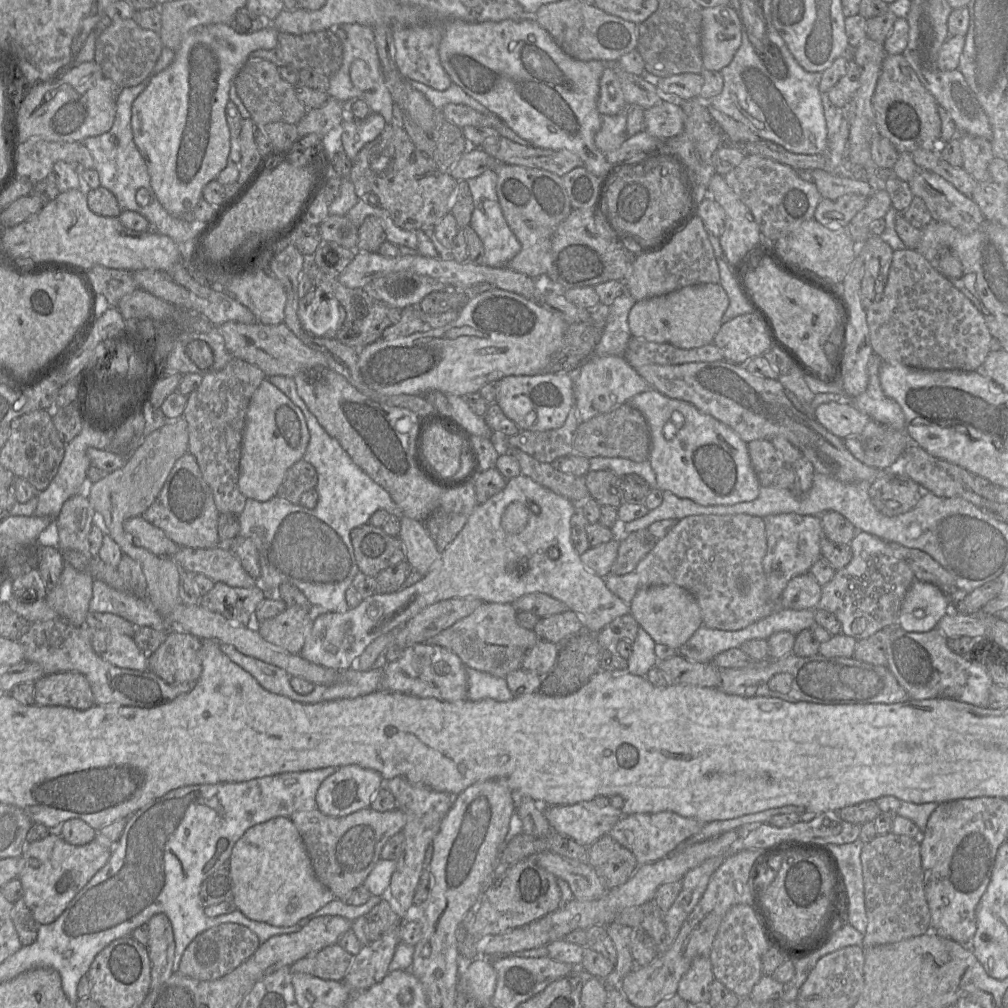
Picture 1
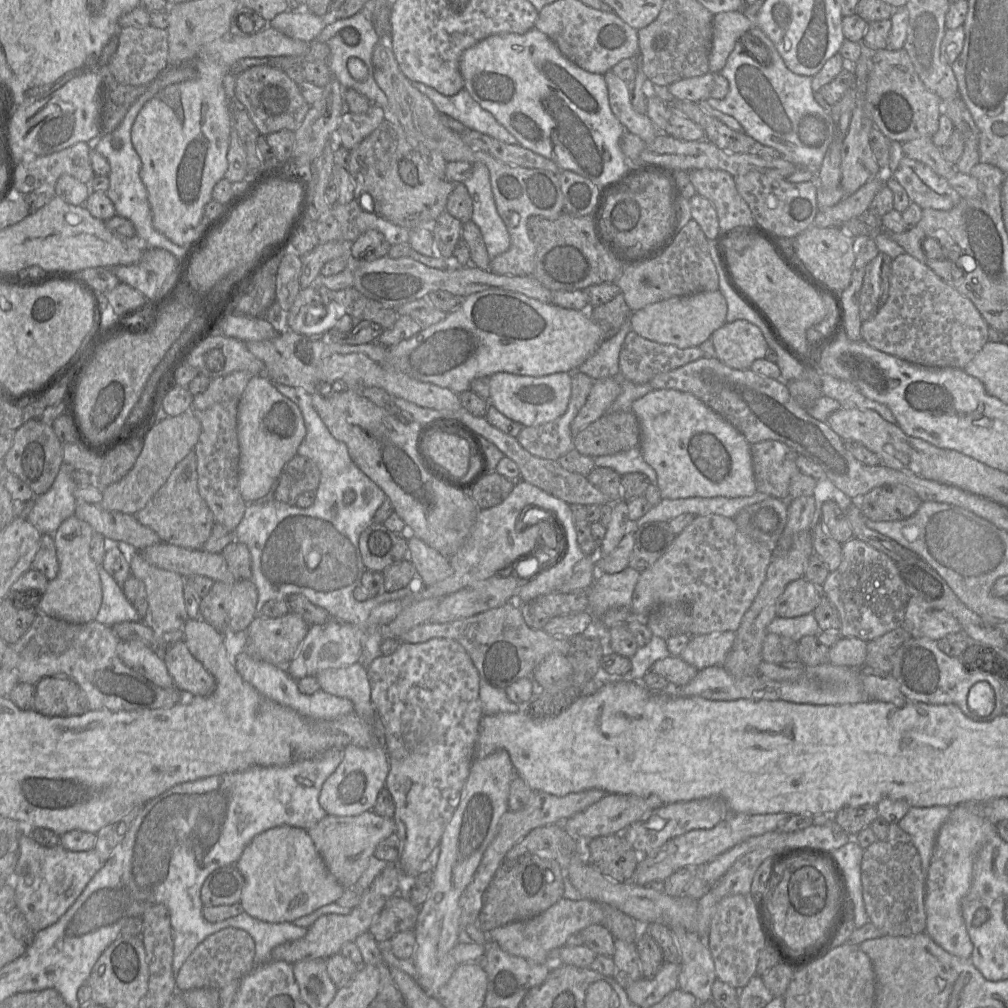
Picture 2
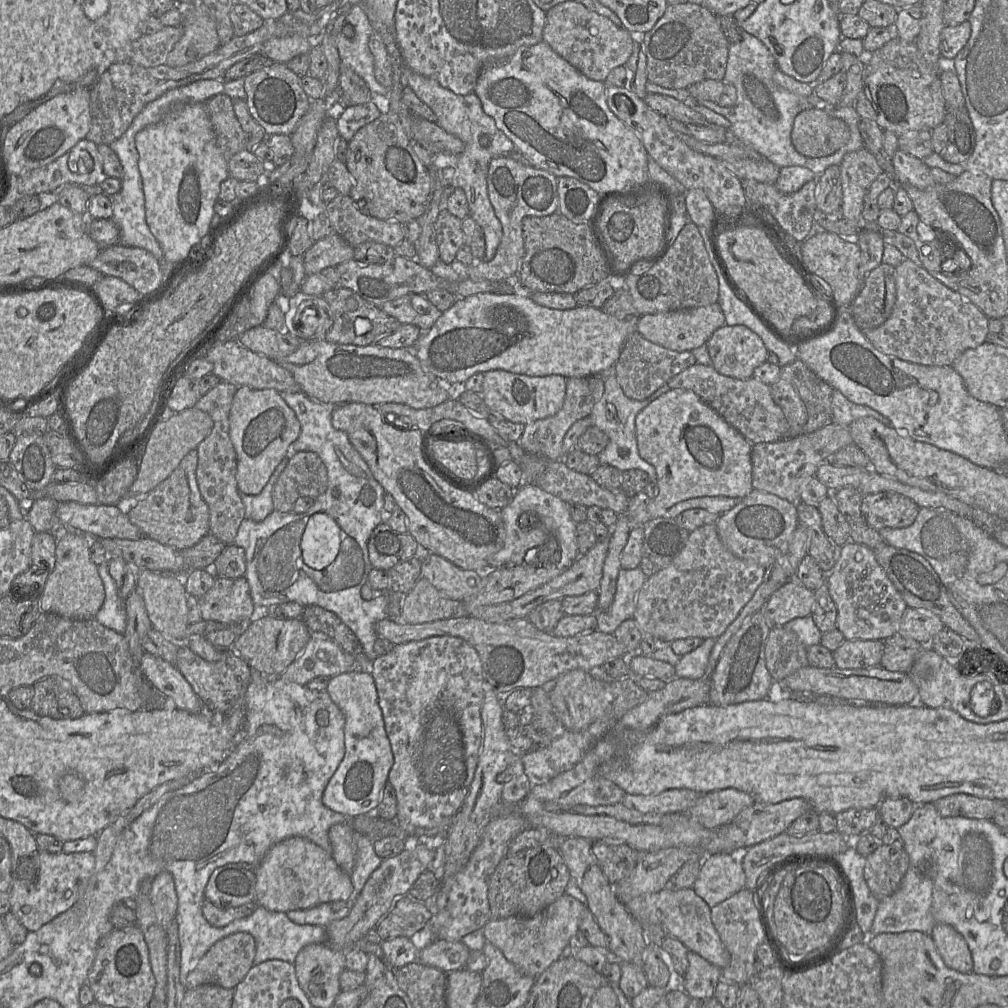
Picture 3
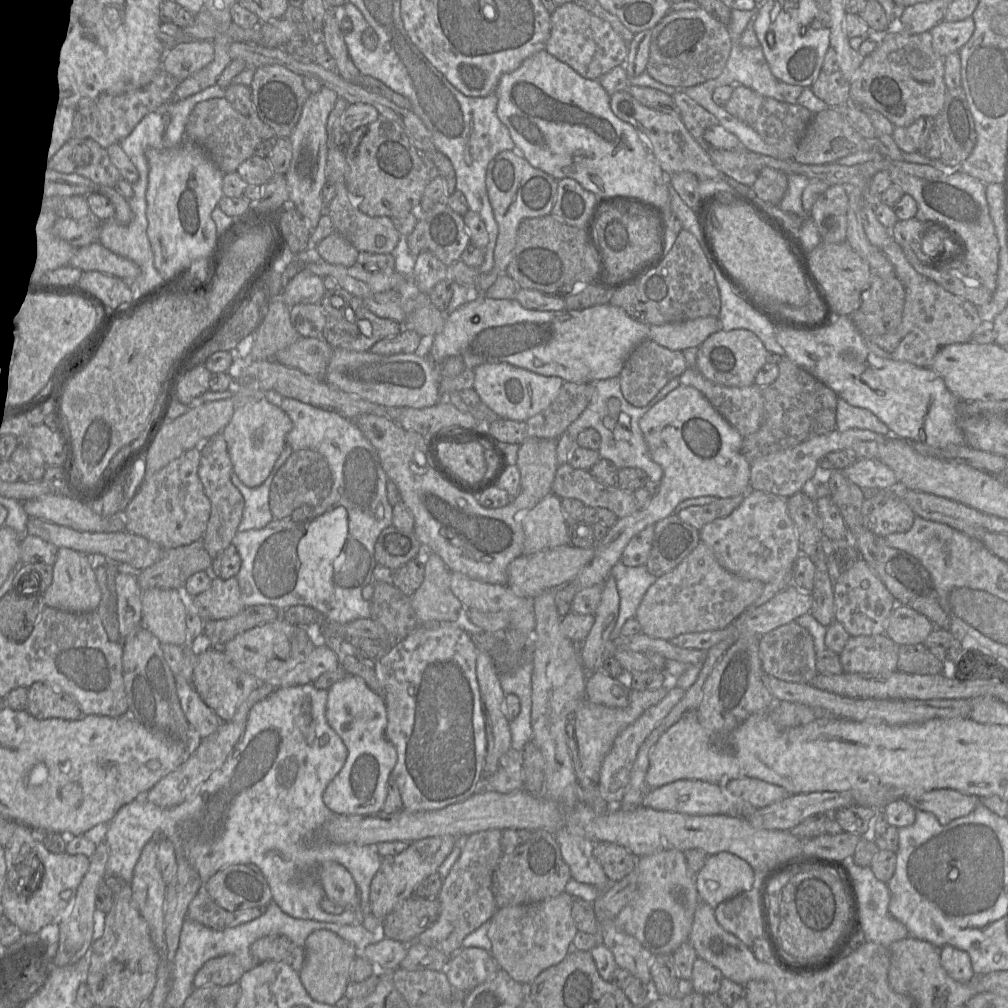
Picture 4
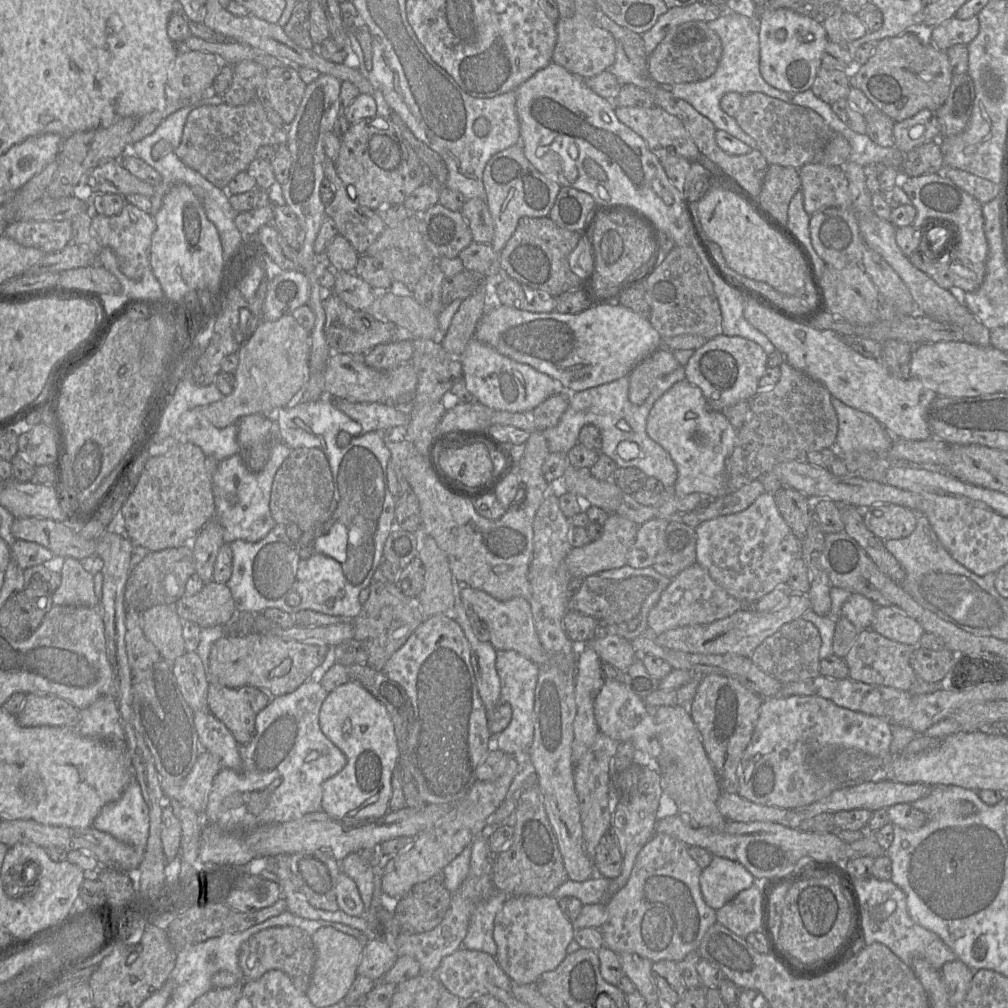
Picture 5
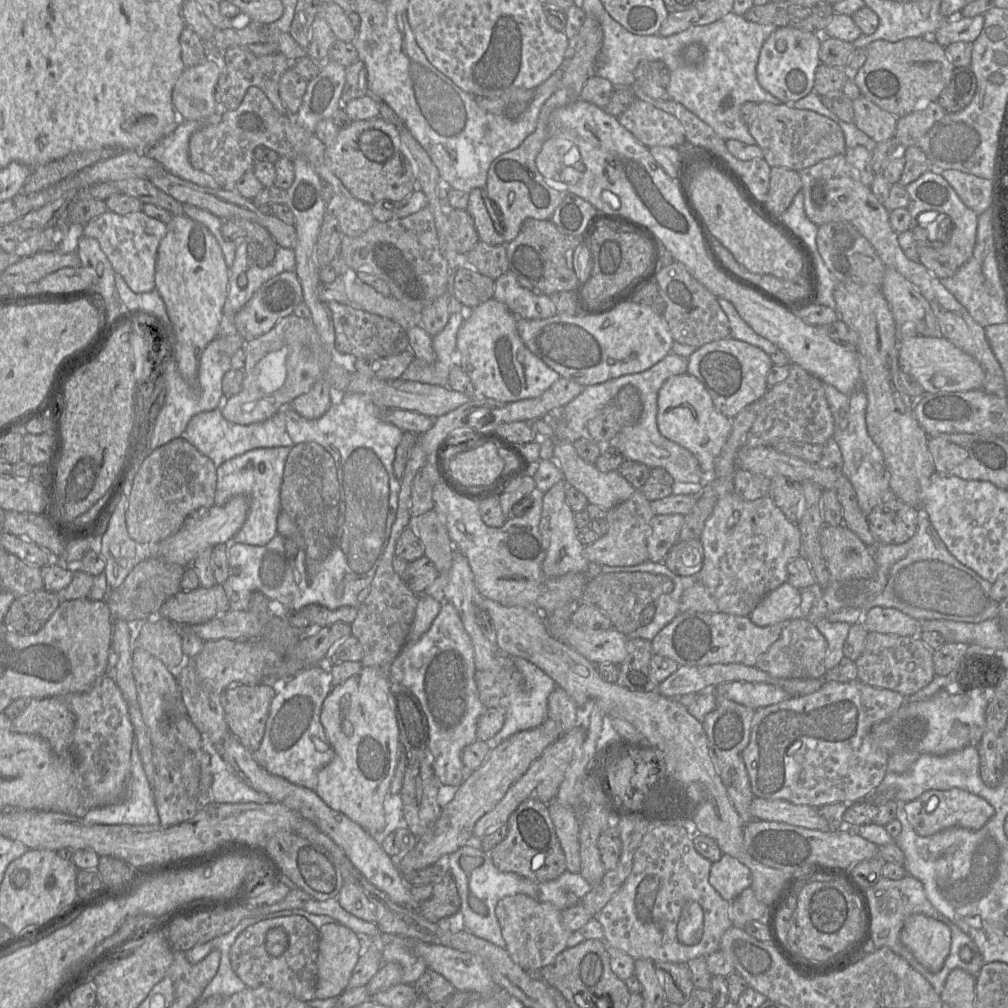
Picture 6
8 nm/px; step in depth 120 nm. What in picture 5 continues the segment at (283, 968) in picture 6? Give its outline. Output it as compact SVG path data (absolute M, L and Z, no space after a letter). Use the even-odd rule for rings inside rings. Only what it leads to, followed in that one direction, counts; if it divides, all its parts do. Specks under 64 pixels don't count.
M271 927L245 941L238 958L244 981L256 980L269 970L281 970L290 977L297 990L306 994L316 961L316 949L312 937L298 927Z

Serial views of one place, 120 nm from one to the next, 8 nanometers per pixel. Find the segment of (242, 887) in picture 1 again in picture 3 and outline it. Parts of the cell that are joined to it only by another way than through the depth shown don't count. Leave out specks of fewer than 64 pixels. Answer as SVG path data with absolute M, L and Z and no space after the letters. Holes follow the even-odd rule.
M300 836L273 845L254 870L257 905L270 911L308 909L321 903L347 900L353 893L351 876L337 865L331 853Z

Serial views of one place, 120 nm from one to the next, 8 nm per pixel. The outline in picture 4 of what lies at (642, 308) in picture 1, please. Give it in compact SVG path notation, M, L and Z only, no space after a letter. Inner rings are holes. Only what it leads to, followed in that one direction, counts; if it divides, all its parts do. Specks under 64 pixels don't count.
M701 317L681 322L650 325L649 338L671 351L699 347L711 334L722 331L718 317Z

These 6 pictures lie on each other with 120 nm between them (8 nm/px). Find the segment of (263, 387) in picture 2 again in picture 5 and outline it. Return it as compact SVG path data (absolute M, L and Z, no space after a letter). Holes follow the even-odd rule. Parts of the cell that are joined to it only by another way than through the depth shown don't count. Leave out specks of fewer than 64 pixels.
M255 413L241 417L237 426L239 454L248 470L258 473L269 460L275 439L275 422L269 415Z

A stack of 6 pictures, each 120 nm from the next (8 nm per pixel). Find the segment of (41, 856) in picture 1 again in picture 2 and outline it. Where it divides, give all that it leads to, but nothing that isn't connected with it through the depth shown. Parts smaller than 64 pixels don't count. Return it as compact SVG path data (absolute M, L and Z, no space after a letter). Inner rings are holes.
M22 833L19 839L20 856L14 871L16 907L24 914L29 927L38 932L54 924L77 900L86 885L103 866L103 862L94 849L87 851L70 851L60 844L44 847L38 844L28 833Z

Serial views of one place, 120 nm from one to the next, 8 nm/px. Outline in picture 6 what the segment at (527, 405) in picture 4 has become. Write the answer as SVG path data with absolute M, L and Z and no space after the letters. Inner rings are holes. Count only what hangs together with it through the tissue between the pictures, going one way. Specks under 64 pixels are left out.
M494 298L473 309L467 309L467 318L457 332L456 350L457 363L455 364L459 364L469 376L477 397L506 403L535 398L561 377L526 347L517 331L517 317L503 303Z

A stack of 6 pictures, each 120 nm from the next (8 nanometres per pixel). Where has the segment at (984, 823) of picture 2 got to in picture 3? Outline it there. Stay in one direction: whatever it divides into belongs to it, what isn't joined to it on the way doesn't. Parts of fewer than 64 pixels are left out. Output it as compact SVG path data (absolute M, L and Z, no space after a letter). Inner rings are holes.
M948 924L933 927L931 938L944 963L960 973L973 972L973 960L964 937Z

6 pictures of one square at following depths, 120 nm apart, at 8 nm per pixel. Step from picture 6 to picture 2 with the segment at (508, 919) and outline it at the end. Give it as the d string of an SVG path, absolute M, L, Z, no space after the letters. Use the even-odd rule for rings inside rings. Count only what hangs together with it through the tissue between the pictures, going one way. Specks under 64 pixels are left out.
M561 898L540 915L525 921L516 921L500 926L487 933L506 953L523 958L534 964L548 964L548 955L553 949L566 945L568 937L590 925L604 925L604 906L600 903L580 899L569 901Z

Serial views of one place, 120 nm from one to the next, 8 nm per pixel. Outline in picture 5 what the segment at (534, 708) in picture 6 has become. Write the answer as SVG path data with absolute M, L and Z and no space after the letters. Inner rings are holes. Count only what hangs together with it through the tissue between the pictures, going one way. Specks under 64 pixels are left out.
M514 650L497 651L496 670L500 679L500 703L507 703L511 706L512 718L506 729L492 739L492 747L507 753L509 756L523 759L522 768L530 767L528 750L534 737L534 697L539 667Z

